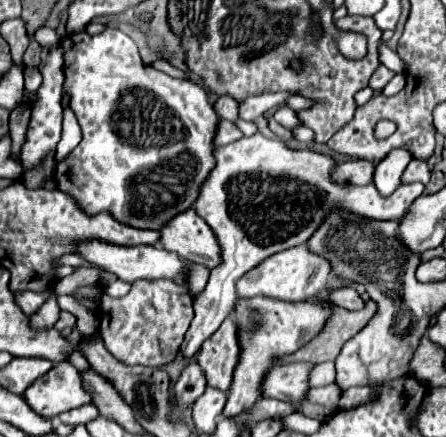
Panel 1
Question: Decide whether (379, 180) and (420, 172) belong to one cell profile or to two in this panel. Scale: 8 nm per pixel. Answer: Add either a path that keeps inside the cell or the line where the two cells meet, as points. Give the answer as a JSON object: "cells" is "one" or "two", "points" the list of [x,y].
{"cells":"two","points":[[402,183],[402,174],[404,173],[404,170],[408,167],[408,164],[410,164],[410,162],[414,158]]}

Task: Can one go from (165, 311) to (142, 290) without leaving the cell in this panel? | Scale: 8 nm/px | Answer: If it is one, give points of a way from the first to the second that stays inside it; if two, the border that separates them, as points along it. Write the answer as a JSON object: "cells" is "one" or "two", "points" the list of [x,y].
{"cells":"one","points":[[157,291]]}

